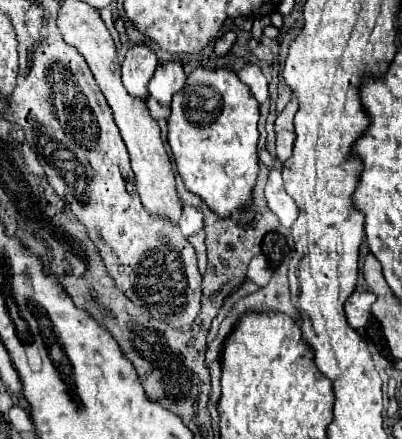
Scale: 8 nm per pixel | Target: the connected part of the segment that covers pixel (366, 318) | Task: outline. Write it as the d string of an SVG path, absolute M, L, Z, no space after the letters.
M353 292L347 302L345 302L345 314L347 322L357 330L357 328L366 327L373 318L372 305L375 302L373 292Z

